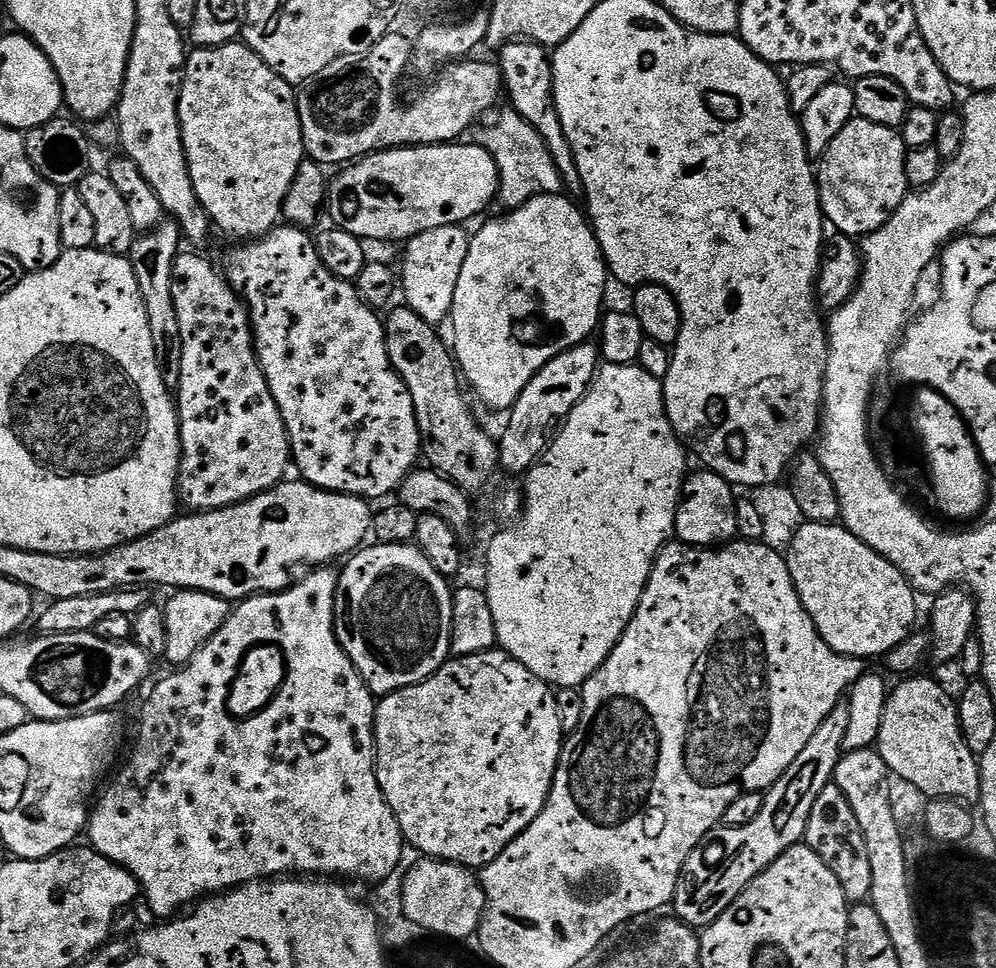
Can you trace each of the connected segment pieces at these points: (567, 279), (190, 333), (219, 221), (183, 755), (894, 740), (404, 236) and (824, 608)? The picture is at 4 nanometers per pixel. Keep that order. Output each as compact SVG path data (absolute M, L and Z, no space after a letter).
M564 194L530 198L524 205L511 209L507 214L502 214L506 216L500 216L497 220L482 225L476 233L474 231L471 233L466 250L466 262L462 262L462 274L458 274L458 286L454 289L454 306L450 317L450 325L452 324L450 348L467 387L469 389L472 387L476 391L477 398L488 408L511 409L522 394L522 390L526 390L528 383L535 378L538 370L542 370L542 366L546 366L546 362L550 362L558 354L574 346L585 343L591 337L588 335L591 332L593 335L601 323L602 309L600 310L600 307L604 304L604 291L607 290L608 284L610 285L610 273L587 215L581 209L579 212L571 203L575 204Z
M184 250L176 257L172 271L172 293L174 294L174 310L178 310L178 330L182 334L182 370L178 389L178 411L180 414L180 473L176 479L176 494L181 505L184 504L189 513L217 512L220 508L229 508L241 504L244 500L253 500L258 494L275 488L289 475L290 445L288 431L284 425L282 414L278 410L278 402L274 402L274 394L270 394L270 386L260 369L260 360L256 357L256 346L252 339L252 322L241 297L237 295L227 279L207 260L199 256L199 251Z
M243 42L217 48L193 47L184 62L180 129L196 197L217 229L236 240L232 242L251 242L281 223L284 199L306 159L293 85L274 74Z
M320 566L309 571L312 573L305 580L297 579L283 592L250 596L247 600L239 601L229 611L228 620L220 627L218 634L214 634L214 638L210 638L210 642L206 642L206 646L194 654L192 661L179 670L172 670L165 680L153 686L140 712L140 729L136 732L132 757L121 770L120 777L109 786L108 793L95 801L86 836L92 839L89 840L91 847L101 856L125 868L139 882L143 899L148 899L148 908L154 915L172 918L181 911L179 908L183 904L192 906L209 896L242 888L245 884L284 878L289 874L343 878L348 882L379 882L387 880L397 871L406 841L376 777L377 701L336 637L334 606L338 576L332 570L331 567Z
M924 674L901 679L899 683L889 691L882 730L875 743L889 773L897 781L905 780L917 788L924 798L979 801L980 761L977 753L966 746L954 696L938 681L927 680Z
M461 142L417 144L407 148L389 148L373 152L345 167L327 185L326 216L342 231L348 231L363 242L400 240L407 242L426 230L446 226L464 226L467 220L480 216L493 206L499 190L499 171L494 158L482 146Z
M805 522L789 546L786 559L790 578L804 603L804 609L810 614L814 626L820 631L820 637L836 652L844 656L869 658L868 656L887 657L894 646L898 646L911 636L916 624L917 593L906 577L900 573L882 554L870 550L866 542L854 538L850 530L834 524L810 524Z

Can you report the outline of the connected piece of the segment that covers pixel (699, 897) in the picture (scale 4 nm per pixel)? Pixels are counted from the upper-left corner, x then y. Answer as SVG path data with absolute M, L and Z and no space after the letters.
M847 703L834 706L834 710L826 714L822 726L814 730L814 738L802 746L802 754L794 758L791 766L781 774L780 781L767 789L762 814L741 828L717 827L711 838L692 851L678 878L675 919L697 930L707 928L742 895L758 874L766 871L786 850L803 841L806 822L810 810L814 810L818 794L822 794L827 784L833 783L844 752L848 719L850 710Z

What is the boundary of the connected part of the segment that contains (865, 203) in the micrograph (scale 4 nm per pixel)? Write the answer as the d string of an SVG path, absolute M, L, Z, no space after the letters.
M853 118L848 125L845 126L838 134L838 138L834 138L834 142L830 142L830 146L824 151L823 156L818 160L818 171L816 173L816 184L820 188L820 209L824 211L824 219L829 225L836 227L835 231L842 236L851 236L853 238L863 238L869 236L874 230L878 230L882 226L886 226L886 222L890 222L890 218L894 214L894 210L898 210L898 206L902 206L902 202L909 194L910 185L906 178L906 158L908 152L904 147L899 131L895 128L887 128L886 126L878 126L878 122L870 122Z

